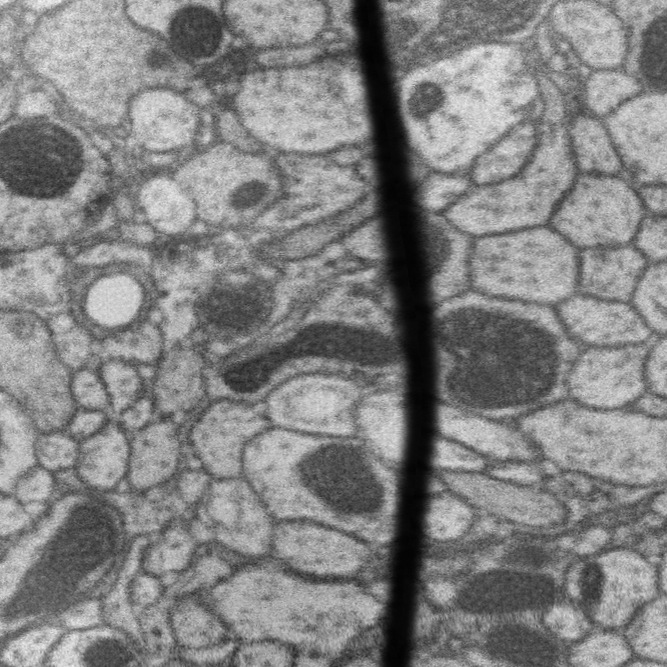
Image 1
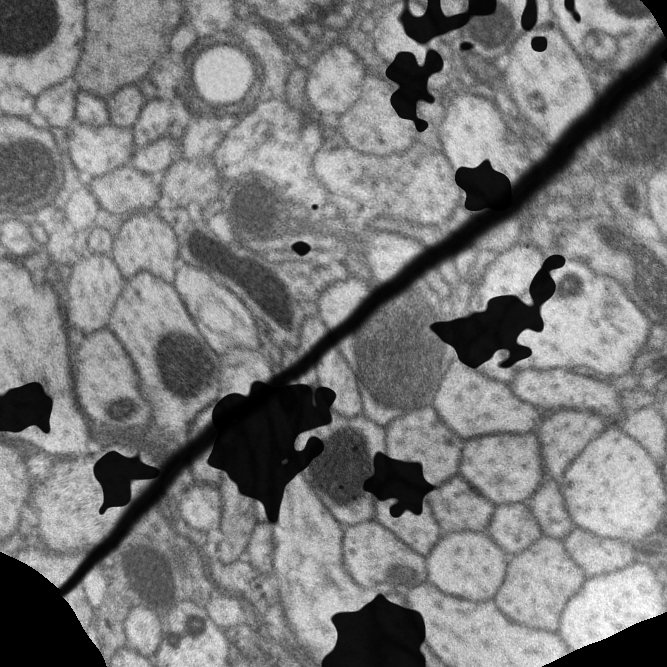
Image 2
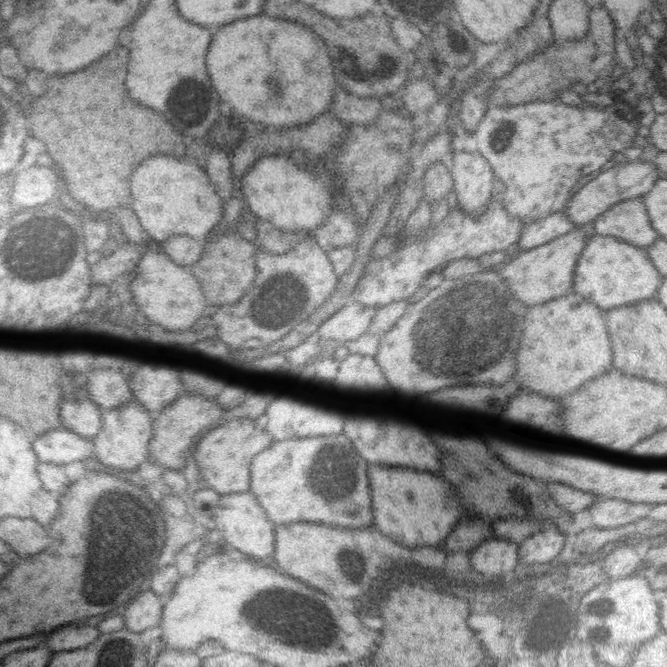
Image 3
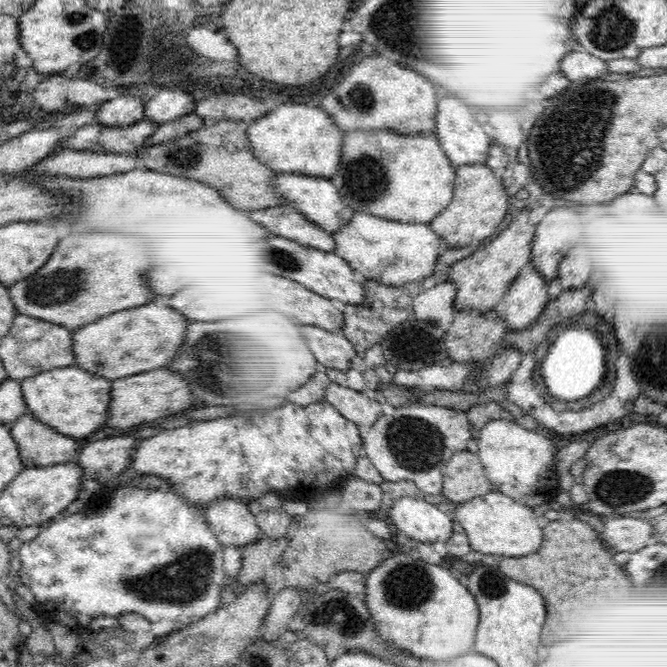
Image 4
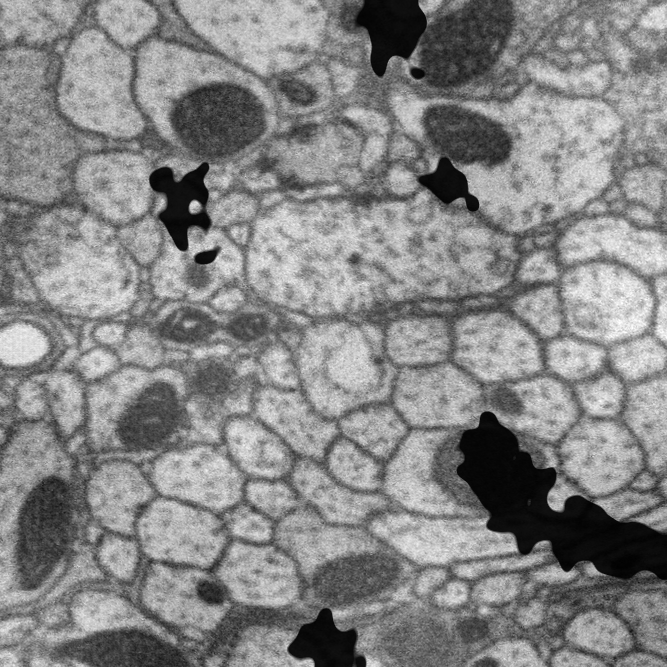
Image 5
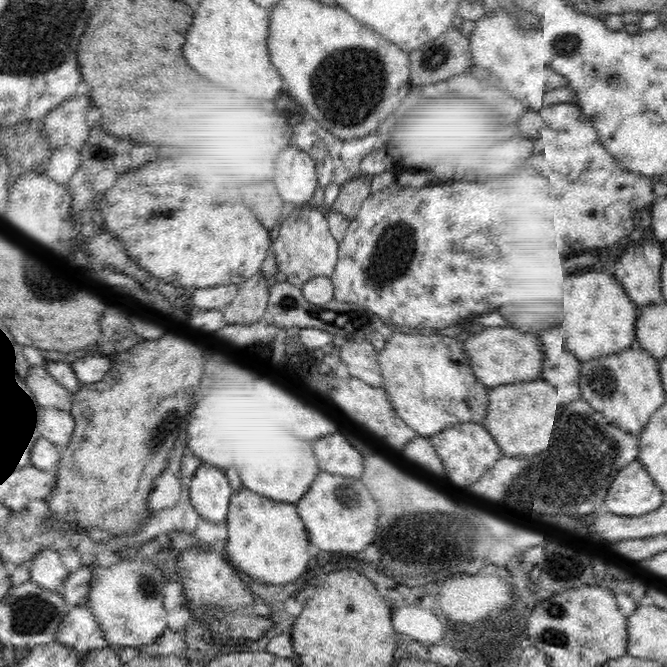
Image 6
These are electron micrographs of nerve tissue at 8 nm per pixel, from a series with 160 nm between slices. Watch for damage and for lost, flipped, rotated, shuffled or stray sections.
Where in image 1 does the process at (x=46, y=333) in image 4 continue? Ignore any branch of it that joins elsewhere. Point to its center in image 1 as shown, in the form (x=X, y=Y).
(x=612, y=274)

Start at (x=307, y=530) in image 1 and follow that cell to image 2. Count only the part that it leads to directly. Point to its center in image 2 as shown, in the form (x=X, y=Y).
(x=108, y=390)

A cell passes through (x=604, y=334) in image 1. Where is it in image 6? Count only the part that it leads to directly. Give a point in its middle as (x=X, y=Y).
(x=565, y=462)

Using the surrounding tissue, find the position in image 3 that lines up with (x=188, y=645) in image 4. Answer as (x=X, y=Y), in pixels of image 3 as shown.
(x=508, y=58)

